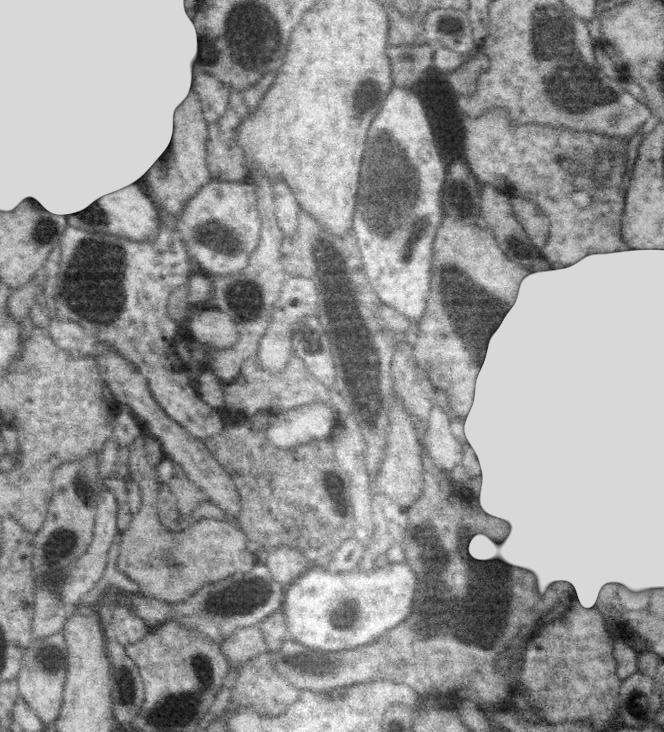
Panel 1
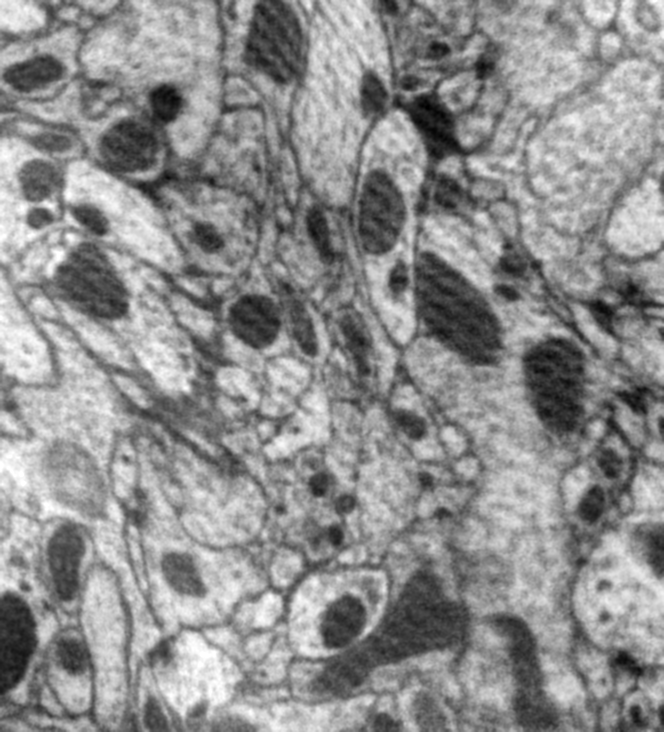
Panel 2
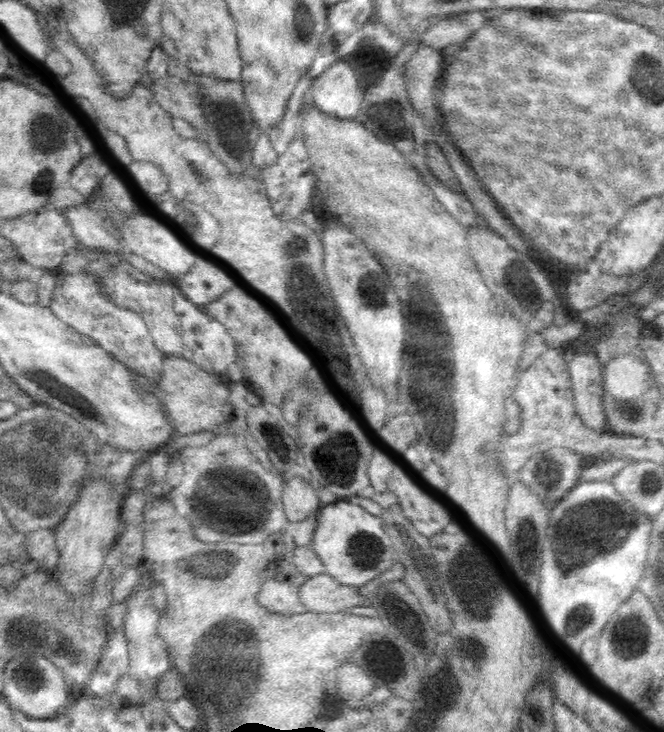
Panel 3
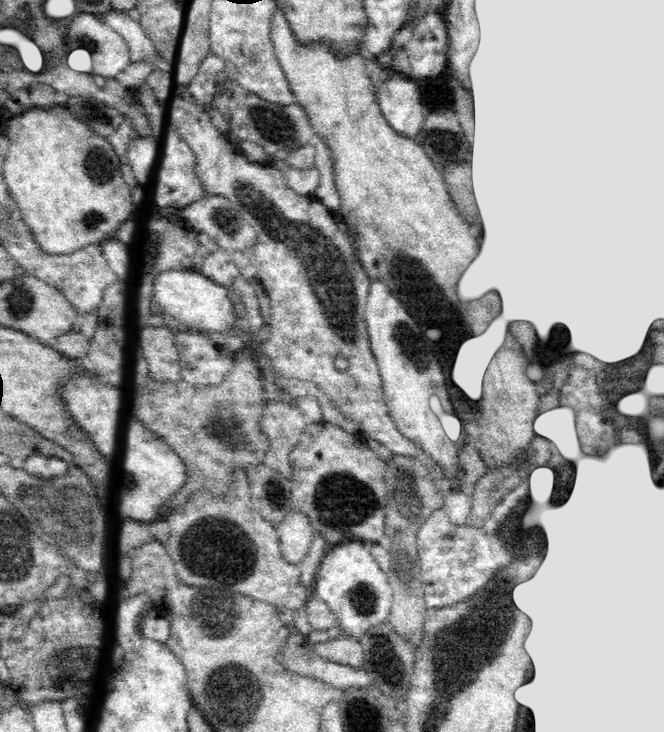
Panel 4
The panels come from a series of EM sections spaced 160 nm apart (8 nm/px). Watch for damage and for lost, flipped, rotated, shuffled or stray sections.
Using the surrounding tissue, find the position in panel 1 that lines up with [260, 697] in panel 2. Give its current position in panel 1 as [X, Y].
[270, 676]

